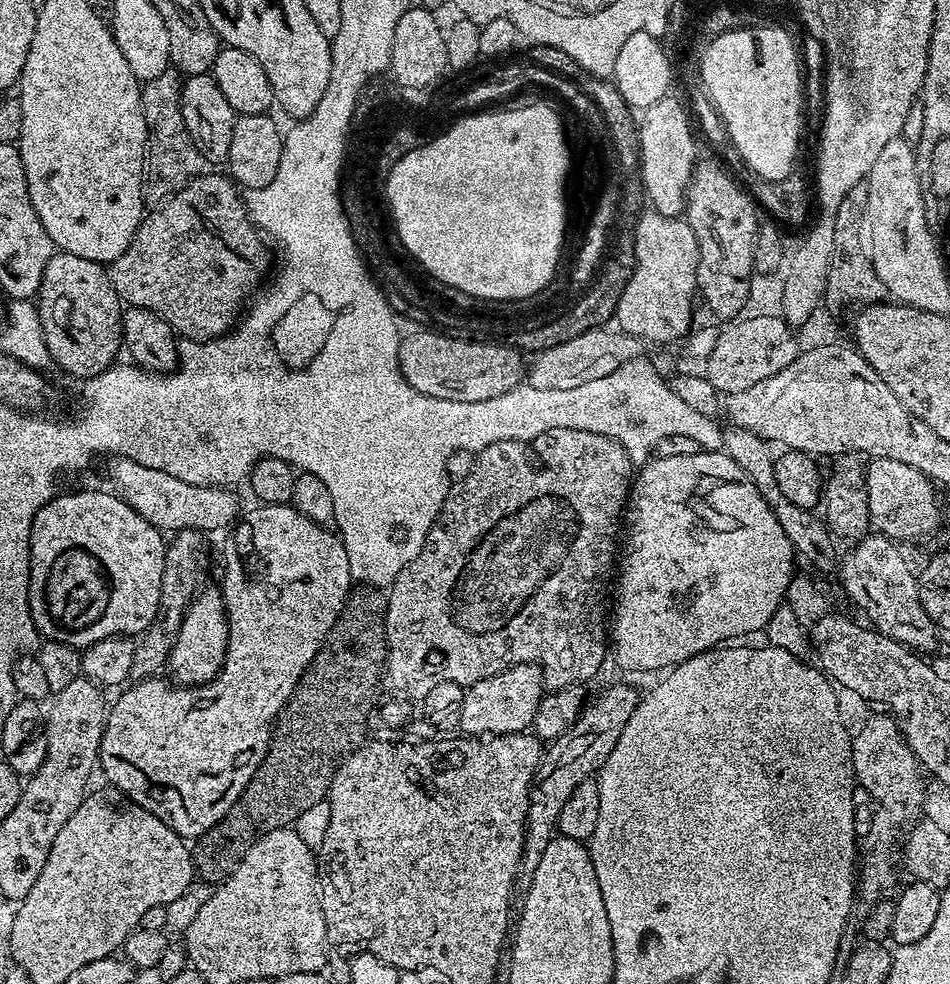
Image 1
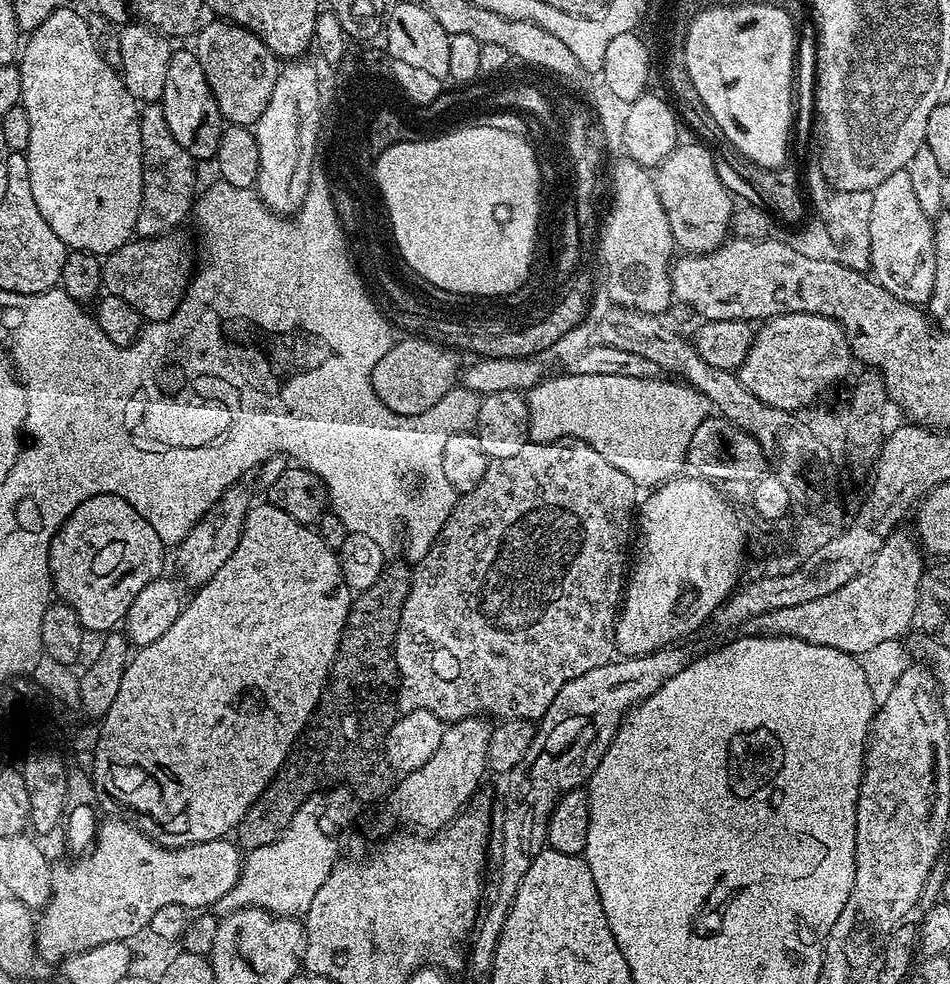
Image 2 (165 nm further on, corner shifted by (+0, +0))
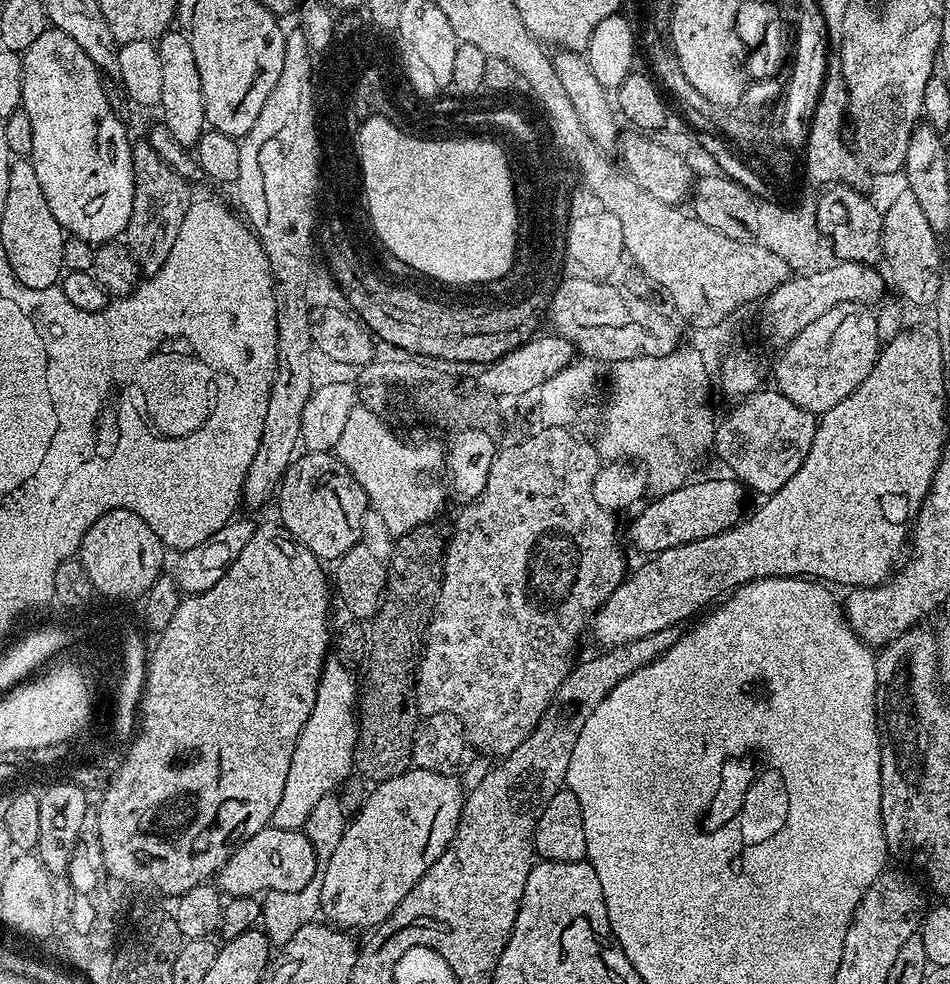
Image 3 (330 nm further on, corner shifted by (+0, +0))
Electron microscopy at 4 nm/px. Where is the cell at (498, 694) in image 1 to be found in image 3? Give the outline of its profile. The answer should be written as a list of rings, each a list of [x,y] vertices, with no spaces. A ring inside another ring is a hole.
[[[418,769],[398,774],[389,780],[381,780],[364,800],[360,813],[347,821],[331,857],[326,860],[319,877],[320,909],[323,919],[340,930],[352,928],[375,929],[414,890],[414,886],[438,862],[446,846],[458,830],[460,815],[464,809],[465,791],[452,774]]]

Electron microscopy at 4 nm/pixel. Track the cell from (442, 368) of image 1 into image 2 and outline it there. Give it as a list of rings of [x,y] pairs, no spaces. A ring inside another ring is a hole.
[[[416,334],[404,339],[408,340],[398,341],[399,339],[397,339],[388,347],[386,354],[382,354],[382,358],[378,358],[378,366],[374,366],[372,371],[372,385],[374,394],[378,394],[380,401],[394,414],[417,416],[430,410],[439,400],[445,399],[452,388],[457,387],[462,376],[461,353],[449,345],[437,344],[435,340],[421,338]]]

